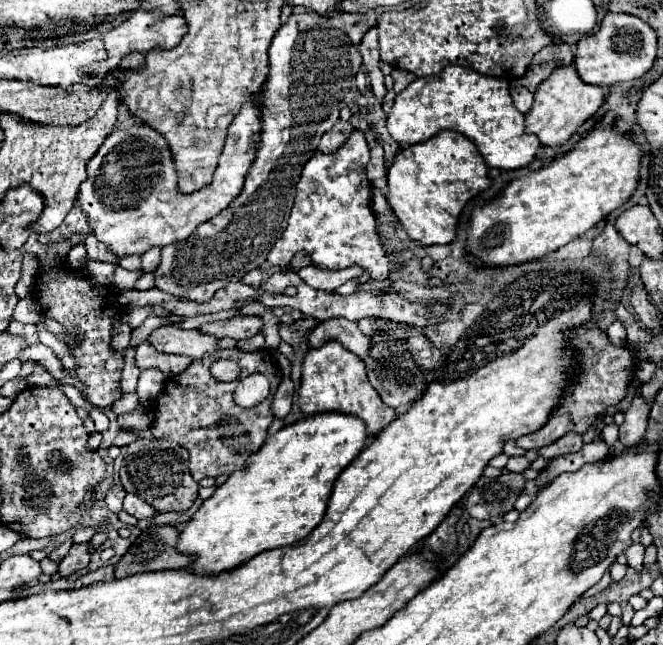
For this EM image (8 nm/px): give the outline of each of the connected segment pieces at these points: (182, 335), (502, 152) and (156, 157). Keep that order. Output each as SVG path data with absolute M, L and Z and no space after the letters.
M158 327L156 331L152 331L148 341L154 345L156 351L186 355L192 359L202 359L220 349L216 337L210 337L198 329L184 331L174 327Z
M448 65L440 75L412 81L396 95L388 113L388 131L400 145L426 141L444 129L466 135L478 147L486 165L496 169L526 167L540 147L538 137L526 133L524 115L512 103L508 81L480 75L462 65Z
M252 97L242 105L240 113L230 123L228 137L220 153L220 161L214 171L212 183L194 193L178 193L178 175L174 169L174 157L170 153L170 147L166 145L166 139L156 129L150 129L150 125L136 123L130 129L120 129L120 131L110 133L110 137L106 137L98 153L90 159L88 179L80 185L80 195L78 195L80 207L88 215L94 235L98 237L98 241L106 243L118 257L128 255L128 253L142 255L146 249L154 245L166 247L170 243L178 243L190 237L200 223L210 221L214 215L222 213L232 203L232 199L238 197L238 193L242 191L246 173L256 157L256 141L260 137L260 129L262 129L260 109L258 109L256 99Z

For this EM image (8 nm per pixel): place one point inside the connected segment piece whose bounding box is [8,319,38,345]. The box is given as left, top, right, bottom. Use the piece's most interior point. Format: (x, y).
(28, 332)

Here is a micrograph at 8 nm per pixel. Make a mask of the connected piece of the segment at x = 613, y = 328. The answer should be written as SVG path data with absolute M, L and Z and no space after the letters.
M614 319L614 323L606 329L606 333L610 335L612 343L618 343L618 345L626 343L626 327L624 327L624 323L620 319Z

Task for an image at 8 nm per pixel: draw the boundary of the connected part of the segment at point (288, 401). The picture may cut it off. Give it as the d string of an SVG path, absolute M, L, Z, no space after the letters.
M290 379L282 381L278 385L278 391L274 393L274 401L272 401L272 411L276 417L286 417L290 413L292 407L292 395L294 395L294 385Z

